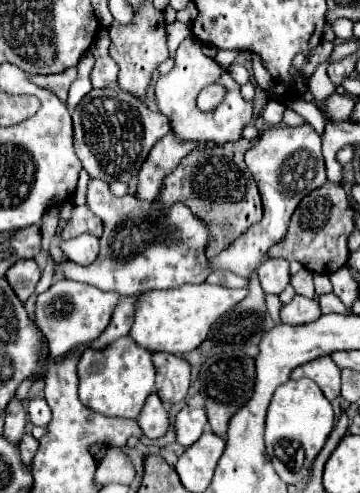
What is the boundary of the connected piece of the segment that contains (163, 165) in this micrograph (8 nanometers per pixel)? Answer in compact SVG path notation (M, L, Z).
M170 133L164 139L160 139L160 143L156 143L156 147L152 147L148 159L144 161L144 165L138 173L136 197L142 201L154 201L160 191L162 179L178 167L180 159L184 155L200 147L209 147L209 145L203 143L176 145L176 139L172 139Z

